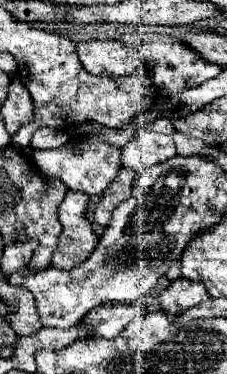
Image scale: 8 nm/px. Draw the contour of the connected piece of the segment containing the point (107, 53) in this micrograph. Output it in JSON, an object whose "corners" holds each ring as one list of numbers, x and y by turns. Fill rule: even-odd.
{"corners":[[87,41,77,45,77,55,85,71,91,75,107,75,107,77,123,77,131,75,139,61,137,49,131,49,119,41]]}

